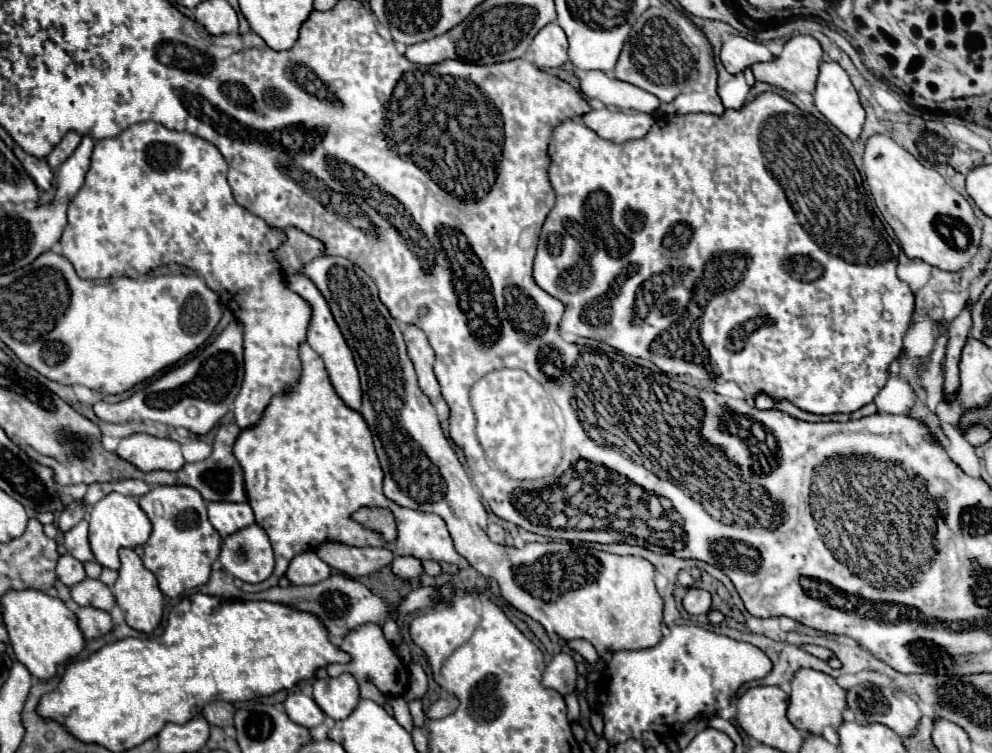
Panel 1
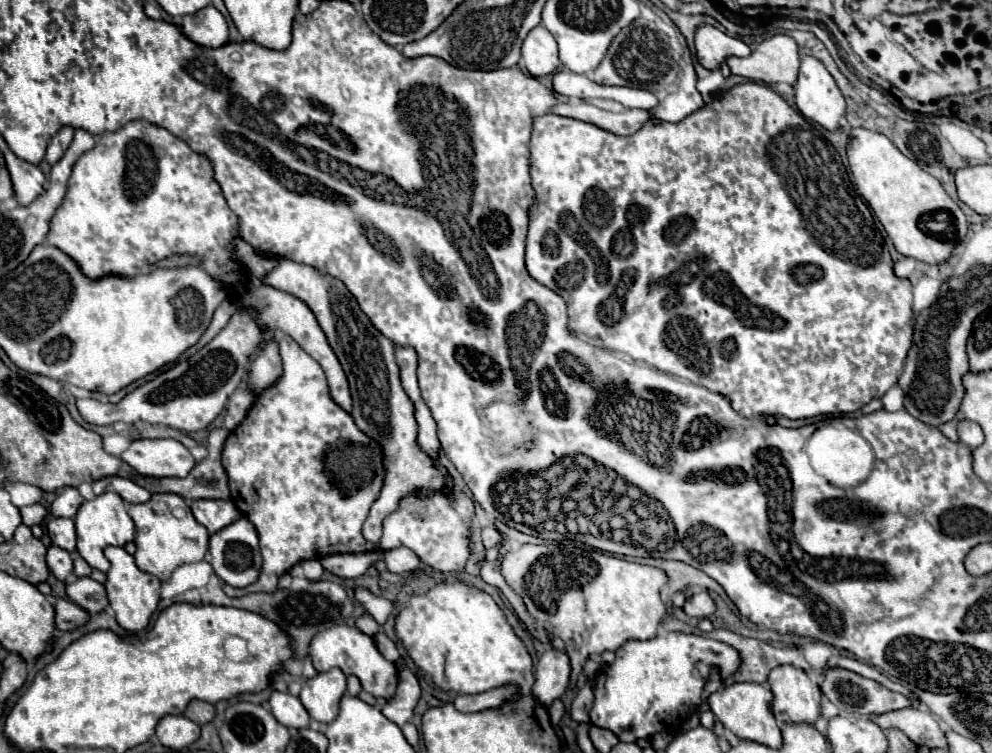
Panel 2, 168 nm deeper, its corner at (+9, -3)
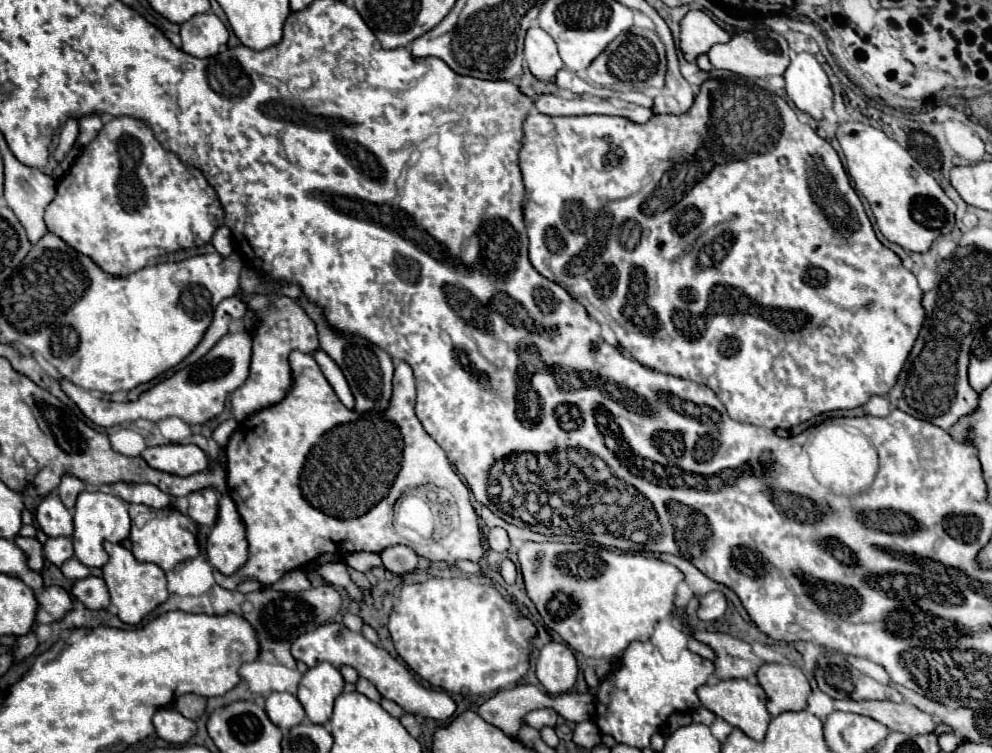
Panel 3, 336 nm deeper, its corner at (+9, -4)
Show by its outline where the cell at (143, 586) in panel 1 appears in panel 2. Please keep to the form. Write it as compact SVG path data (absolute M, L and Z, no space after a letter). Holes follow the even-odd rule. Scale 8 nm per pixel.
M106 547L104 553L106 553L106 559L112 563L110 571L106 573L108 581L106 581L104 587L106 587L106 593L108 593L110 607L116 613L118 625L124 627L126 631L142 631L142 629L146 629L146 625L150 623L152 613L158 607L160 585L162 583L154 575L140 571L136 567L136 563L134 563L134 557L130 553L126 553L122 547Z

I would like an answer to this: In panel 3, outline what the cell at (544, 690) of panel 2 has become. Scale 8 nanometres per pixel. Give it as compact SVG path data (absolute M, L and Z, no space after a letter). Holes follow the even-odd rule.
M548 642L538 656L536 676L548 694L568 692L578 678L578 664L574 652L562 642Z

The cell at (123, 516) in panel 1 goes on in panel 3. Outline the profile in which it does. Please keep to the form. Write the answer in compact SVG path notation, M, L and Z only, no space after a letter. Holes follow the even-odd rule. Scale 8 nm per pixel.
M100 490L96 492L80 492L78 502L76 502L76 512L74 512L74 556L86 564L88 568L98 566L102 568L108 562L108 554L104 550L104 542L122 542L130 534L130 516L128 516L128 504L114 496L114 494L104 494Z

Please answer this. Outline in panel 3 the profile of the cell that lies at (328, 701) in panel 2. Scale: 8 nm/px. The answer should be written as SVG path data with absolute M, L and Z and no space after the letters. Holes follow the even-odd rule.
M320 662L302 674L296 696L312 724L326 724L330 720L334 700L342 688L344 678L340 670L328 662Z

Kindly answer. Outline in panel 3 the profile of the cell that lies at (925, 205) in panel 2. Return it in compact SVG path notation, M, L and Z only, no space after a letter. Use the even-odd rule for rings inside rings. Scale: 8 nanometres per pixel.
M862 122L840 124L836 138L854 188L866 198L880 232L890 242L902 246L906 252L926 252L934 238L954 228L956 204L898 142Z

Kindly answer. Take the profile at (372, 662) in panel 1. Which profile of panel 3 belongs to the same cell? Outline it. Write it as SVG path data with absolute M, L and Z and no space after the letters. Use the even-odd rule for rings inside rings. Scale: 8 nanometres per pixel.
M336 622L324 624L318 626L314 632L306 632L298 636L292 644L292 656L296 660L306 662L310 668L316 666L318 662L330 662L336 668L352 666L362 678L370 680L384 698L394 700L408 714L438 720L438 722L448 722L456 714L456 702L446 692L424 688L404 664L394 660L384 648L368 642L360 632L348 630L344 624L336 624Z

